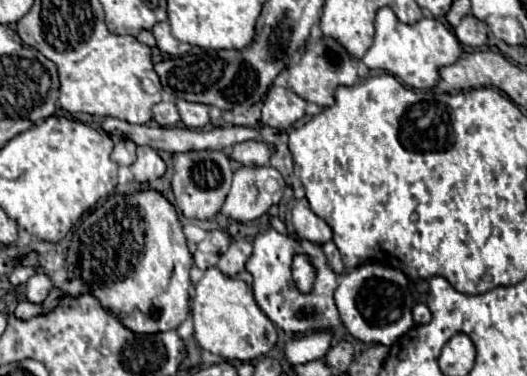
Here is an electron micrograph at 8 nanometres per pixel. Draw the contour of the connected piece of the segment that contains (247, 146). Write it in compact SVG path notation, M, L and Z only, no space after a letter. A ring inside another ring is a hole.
M244 141L244 143L234 145L232 151L226 155L246 167L256 167L256 165L268 165L272 151L274 147L264 141Z

